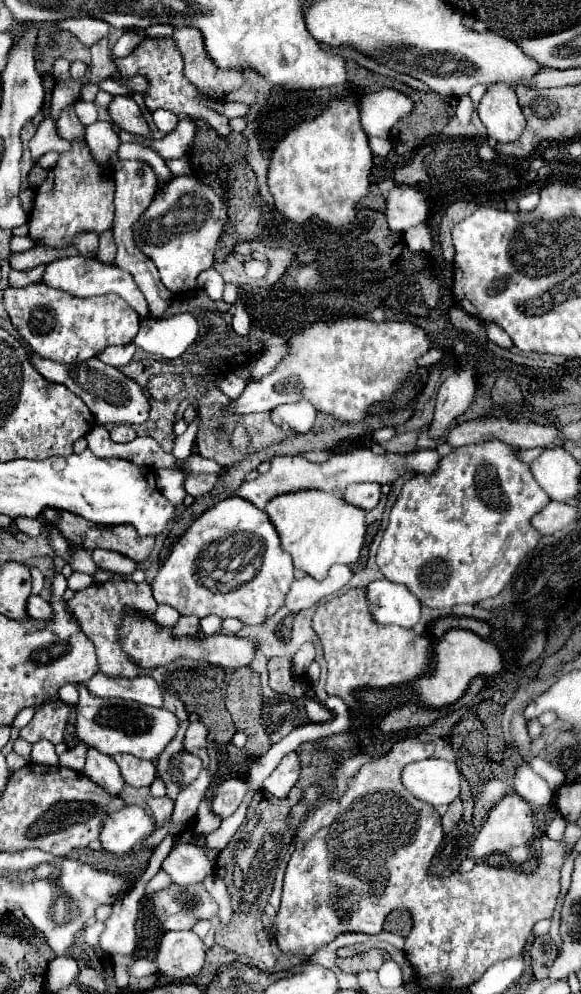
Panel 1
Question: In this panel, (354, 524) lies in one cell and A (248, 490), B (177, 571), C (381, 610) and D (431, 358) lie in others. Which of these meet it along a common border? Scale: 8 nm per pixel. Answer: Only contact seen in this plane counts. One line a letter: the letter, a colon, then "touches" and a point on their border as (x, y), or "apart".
A: touches (301, 488)
B: touches (279, 538)
C: apart
D: apart

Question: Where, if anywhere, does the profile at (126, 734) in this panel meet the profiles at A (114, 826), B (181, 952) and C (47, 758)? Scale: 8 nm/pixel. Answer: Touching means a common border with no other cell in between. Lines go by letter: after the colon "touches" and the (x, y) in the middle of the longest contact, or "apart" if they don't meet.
A: apart
B: apart
C: apart

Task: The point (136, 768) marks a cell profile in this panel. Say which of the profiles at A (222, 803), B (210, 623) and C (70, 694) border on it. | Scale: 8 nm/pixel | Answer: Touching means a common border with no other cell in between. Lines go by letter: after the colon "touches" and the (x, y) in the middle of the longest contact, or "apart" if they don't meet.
A: apart
B: apart
C: apart

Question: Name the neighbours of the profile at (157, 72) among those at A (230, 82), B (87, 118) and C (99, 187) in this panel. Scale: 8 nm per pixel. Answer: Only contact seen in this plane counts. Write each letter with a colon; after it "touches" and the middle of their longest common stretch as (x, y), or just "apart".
A: touches (187, 77)
B: apart
C: apart

